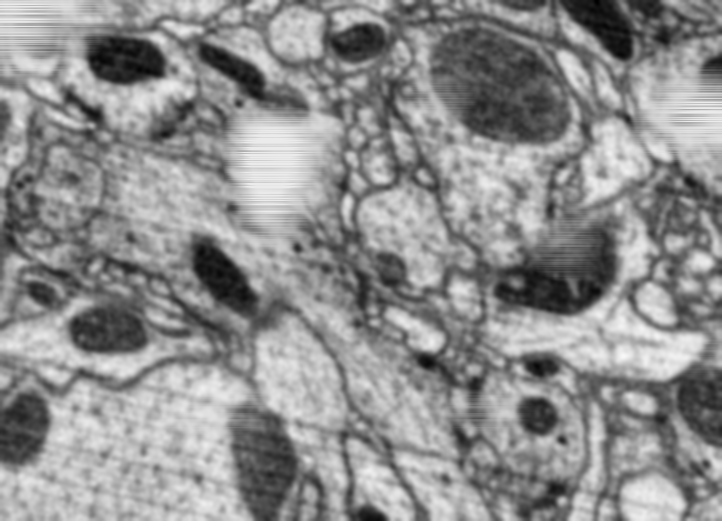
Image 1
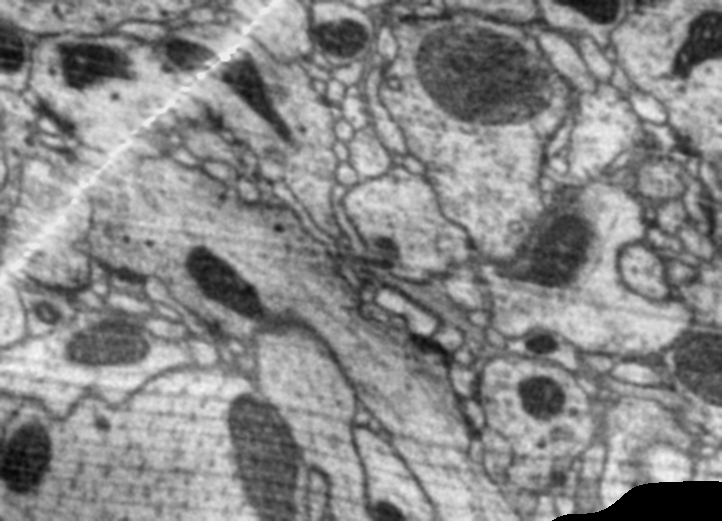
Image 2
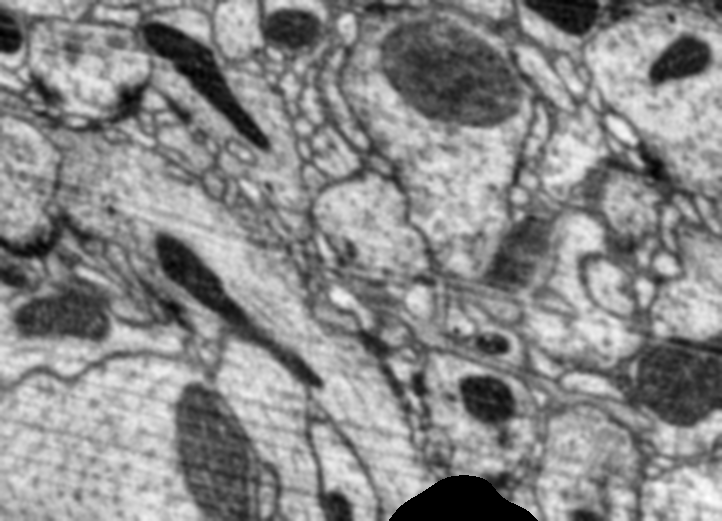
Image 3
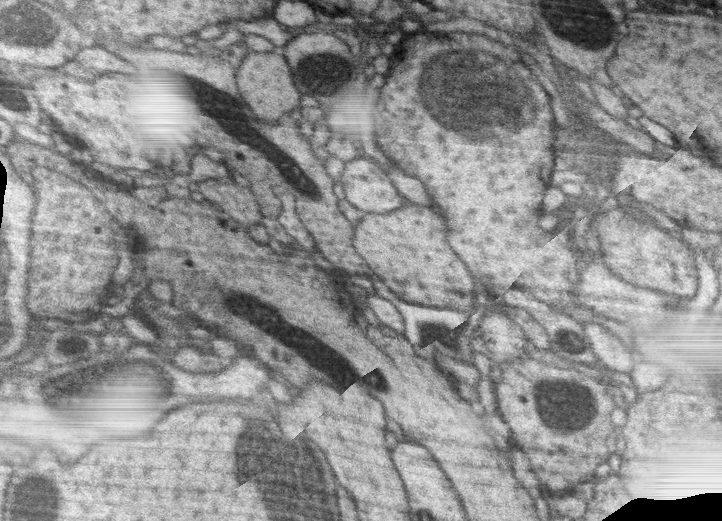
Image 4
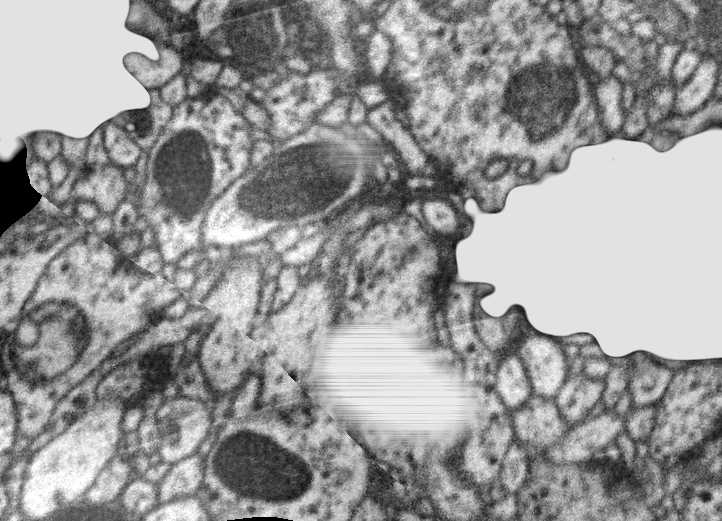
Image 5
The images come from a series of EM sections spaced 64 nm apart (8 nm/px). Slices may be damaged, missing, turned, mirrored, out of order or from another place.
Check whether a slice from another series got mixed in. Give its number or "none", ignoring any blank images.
5

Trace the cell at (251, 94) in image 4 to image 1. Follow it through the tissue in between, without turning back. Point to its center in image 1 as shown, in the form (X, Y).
(297, 33)

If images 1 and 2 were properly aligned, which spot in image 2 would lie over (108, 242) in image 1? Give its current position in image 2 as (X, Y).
(102, 251)

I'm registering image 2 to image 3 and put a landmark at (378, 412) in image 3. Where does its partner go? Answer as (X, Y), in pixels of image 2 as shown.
(434, 424)

